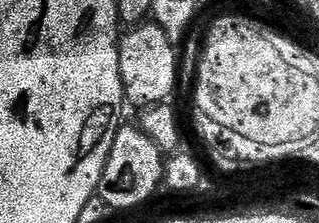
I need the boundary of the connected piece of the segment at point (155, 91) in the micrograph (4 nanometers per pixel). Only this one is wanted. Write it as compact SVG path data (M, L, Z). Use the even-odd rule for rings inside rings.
M137 23L121 38L119 51L120 73L124 76L126 100L131 104L148 107L168 102L177 85L177 49L167 31L156 23Z

